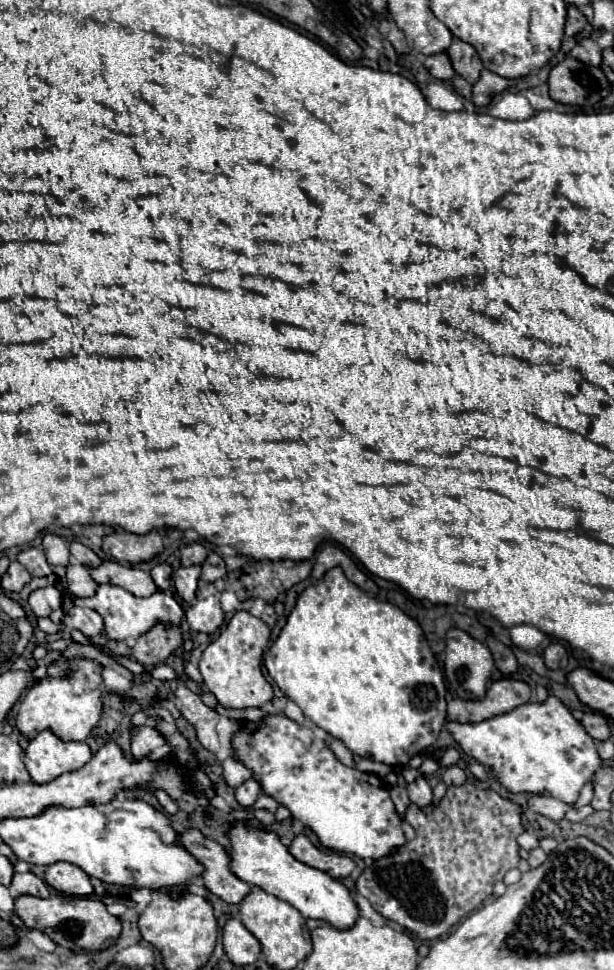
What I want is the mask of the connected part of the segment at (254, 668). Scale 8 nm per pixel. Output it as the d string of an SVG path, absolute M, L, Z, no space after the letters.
M241 610L231 618L219 638L205 648L199 662L203 684L217 696L223 708L257 708L265 702L271 702L273 688L261 672L261 656L269 644L269 634L271 630L261 618L255 618L253 614Z

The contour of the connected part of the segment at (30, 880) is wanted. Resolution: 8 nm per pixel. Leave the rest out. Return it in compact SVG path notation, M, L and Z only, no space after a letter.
M25 872L25 874L15 874L13 882L9 886L9 892L13 898L19 898L23 894L33 894L39 898L49 898L49 886L35 876L33 872Z

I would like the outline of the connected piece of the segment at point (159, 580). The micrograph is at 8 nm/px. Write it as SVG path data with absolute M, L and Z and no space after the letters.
M157 564L153 570L151 570L151 576L153 576L153 580L155 580L155 584L157 584L157 588L159 590L167 590L169 588L169 578L171 578L171 566L169 564Z

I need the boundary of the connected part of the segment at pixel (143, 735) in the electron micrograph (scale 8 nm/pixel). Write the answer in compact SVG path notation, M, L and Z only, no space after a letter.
M155 726L131 728L131 752L135 758L147 756L161 744L165 744L165 736Z

